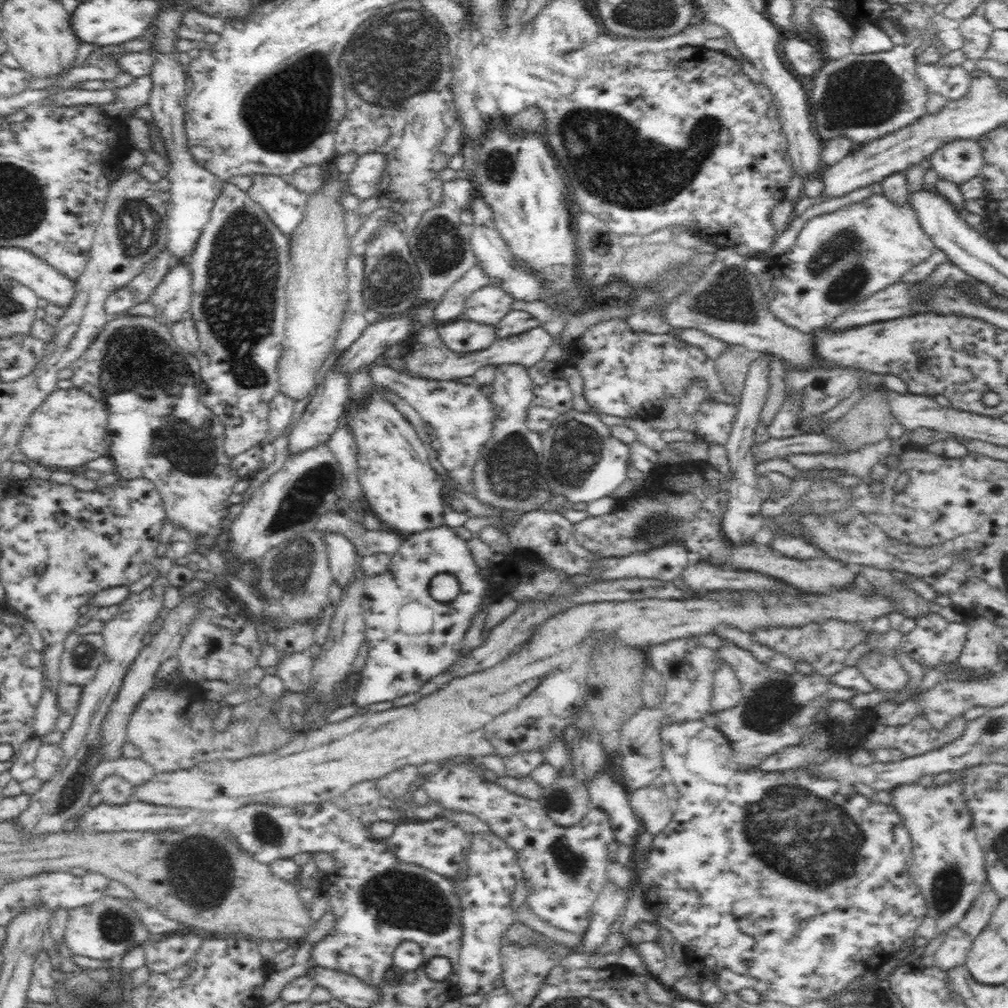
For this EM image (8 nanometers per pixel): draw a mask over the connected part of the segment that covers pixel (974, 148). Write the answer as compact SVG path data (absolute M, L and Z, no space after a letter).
M962 139L943 144L929 156L938 178L960 185L979 176L983 166L982 147L976 139Z

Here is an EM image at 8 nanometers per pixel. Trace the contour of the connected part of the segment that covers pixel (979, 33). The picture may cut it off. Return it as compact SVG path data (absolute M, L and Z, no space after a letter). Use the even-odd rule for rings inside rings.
M974 12L972 16L959 21L959 34L964 39L962 47L955 52L957 58L965 57L974 63L985 58L989 46L991 32L995 28L981 14Z

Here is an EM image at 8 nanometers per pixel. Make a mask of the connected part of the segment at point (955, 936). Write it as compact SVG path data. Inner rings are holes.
M958 928L949 932L944 940L942 948L933 954L935 964L942 970L965 964L966 952L972 946L973 938L961 932Z

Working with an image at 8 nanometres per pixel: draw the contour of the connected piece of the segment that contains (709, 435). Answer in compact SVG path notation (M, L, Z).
M715 400L702 402L694 414L696 437L702 437L708 444L726 444L737 415L737 407L737 404Z

